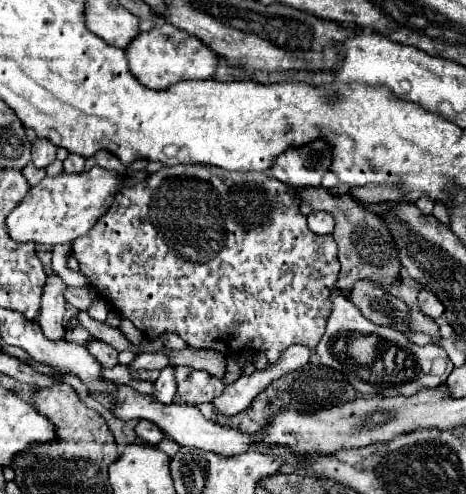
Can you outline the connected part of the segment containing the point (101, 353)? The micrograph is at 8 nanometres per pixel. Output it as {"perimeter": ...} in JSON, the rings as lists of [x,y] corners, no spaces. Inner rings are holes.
{"perimeter":[[[89,339],[85,347],[89,349],[91,355],[95,355],[97,361],[101,361],[103,367],[115,367],[117,365],[117,351],[111,345],[107,345],[105,341]]]}

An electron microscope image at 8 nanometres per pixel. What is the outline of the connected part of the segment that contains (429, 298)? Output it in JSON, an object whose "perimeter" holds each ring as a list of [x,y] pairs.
{"perimeter":[[[421,289],[419,293],[419,303],[421,303],[421,311],[431,317],[431,319],[439,319],[445,311],[443,303],[439,301],[439,297],[435,293],[431,293],[429,289]]]}

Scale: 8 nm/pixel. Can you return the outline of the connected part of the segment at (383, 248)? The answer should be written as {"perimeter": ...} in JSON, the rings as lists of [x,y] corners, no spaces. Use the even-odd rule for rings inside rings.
{"perimeter":[[[295,187],[295,197],[301,203],[311,205],[313,211],[317,211],[317,209],[327,211],[327,213],[331,213],[335,217],[333,237],[335,237],[335,241],[339,245],[339,263],[341,263],[341,273],[339,273],[337,285],[339,285],[339,289],[343,289],[343,295],[359,279],[371,279],[373,283],[385,287],[387,283],[391,283],[391,281],[395,281],[399,277],[401,265],[397,261],[393,237],[387,233],[385,225],[379,221],[379,217],[375,213],[363,209],[347,193],[337,195],[337,193],[329,193],[323,187],[305,187],[305,189]]]}

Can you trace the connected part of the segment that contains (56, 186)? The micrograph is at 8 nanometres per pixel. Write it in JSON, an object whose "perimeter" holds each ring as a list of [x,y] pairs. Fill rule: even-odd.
{"perimeter":[[[93,167],[83,173],[59,173],[55,177],[45,177],[41,183],[29,189],[25,199],[7,217],[7,231],[19,243],[43,243],[59,245],[71,243],[89,233],[89,229],[111,209],[115,197],[127,185],[129,175],[109,171],[103,167]]]}

